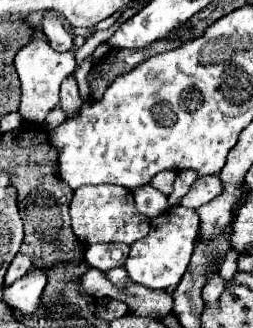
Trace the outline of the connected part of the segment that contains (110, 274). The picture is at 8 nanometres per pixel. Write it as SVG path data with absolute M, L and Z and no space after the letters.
M121 266L121 268L111 268L111 270L107 270L105 276L107 276L115 286L127 286L127 284L131 284L131 280L129 280L129 276L127 276L127 270L125 270L123 266Z

